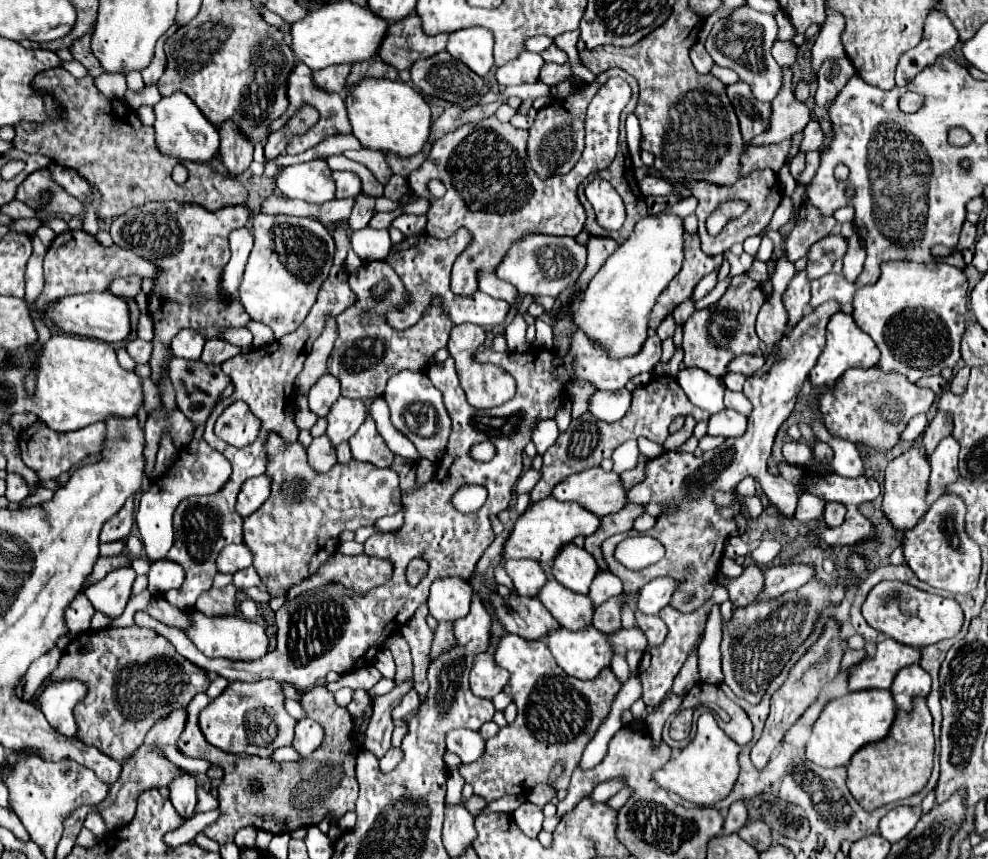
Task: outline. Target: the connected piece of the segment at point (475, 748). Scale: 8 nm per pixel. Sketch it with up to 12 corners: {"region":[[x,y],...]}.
{"region":[[450,730],[446,748],[462,764],[478,760],[486,742],[474,730]]}

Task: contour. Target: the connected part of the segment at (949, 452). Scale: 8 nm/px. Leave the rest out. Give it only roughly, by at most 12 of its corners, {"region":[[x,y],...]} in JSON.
{"region":[[950,434],[930,456],[930,482],[958,478],[960,444]]}

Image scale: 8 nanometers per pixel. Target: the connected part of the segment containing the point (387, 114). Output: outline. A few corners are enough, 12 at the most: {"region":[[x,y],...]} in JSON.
{"region":[[366,78],[346,96],[368,150],[410,158],[432,112],[410,84]]}

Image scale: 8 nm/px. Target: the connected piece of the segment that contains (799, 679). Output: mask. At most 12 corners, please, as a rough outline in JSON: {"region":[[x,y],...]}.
{"region":[[840,624],[820,638],[772,694],[750,752],[760,770],[772,750],[840,672]]}

